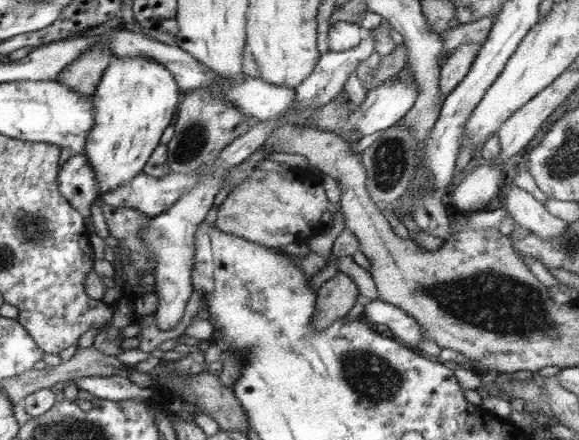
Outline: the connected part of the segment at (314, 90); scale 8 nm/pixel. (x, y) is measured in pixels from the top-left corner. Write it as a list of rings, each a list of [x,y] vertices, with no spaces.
[[[386,21],[376,29],[360,29],[360,34],[362,35],[361,43],[350,49],[349,51],[341,52],[327,52],[321,55],[315,64],[314,70],[299,84],[294,87],[296,95],[296,106],[294,109],[300,111],[300,109],[313,109],[314,107],[319,107],[320,105],[325,105],[329,103],[334,97],[338,97],[343,90],[343,84],[345,83],[349,74],[355,71],[356,67],[365,59],[368,58],[374,51],[374,33],[383,32],[389,34],[387,29]]]

